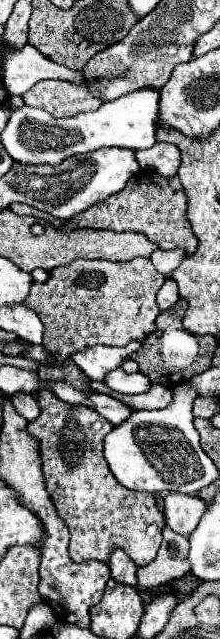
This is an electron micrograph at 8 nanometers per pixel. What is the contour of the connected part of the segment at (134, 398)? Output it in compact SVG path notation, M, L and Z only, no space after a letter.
M93 380L95 392L113 396L117 400L134 407L136 410L153 410L167 407L173 399L172 389L159 384L152 384L148 392L137 395L125 395L117 393L107 386L101 386Z

